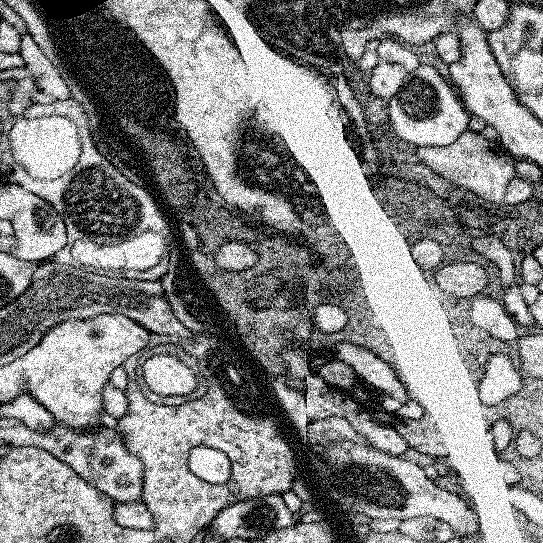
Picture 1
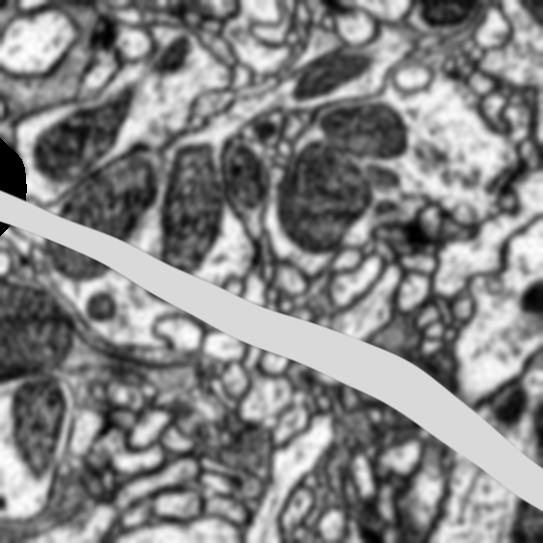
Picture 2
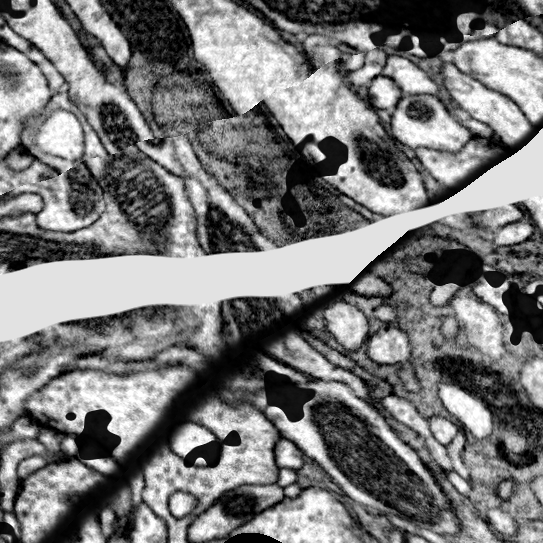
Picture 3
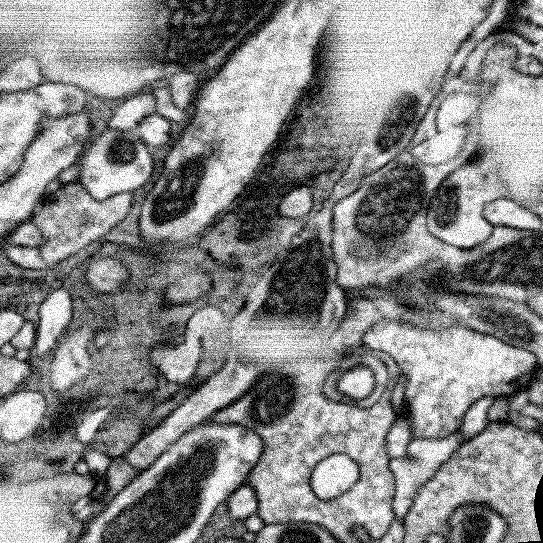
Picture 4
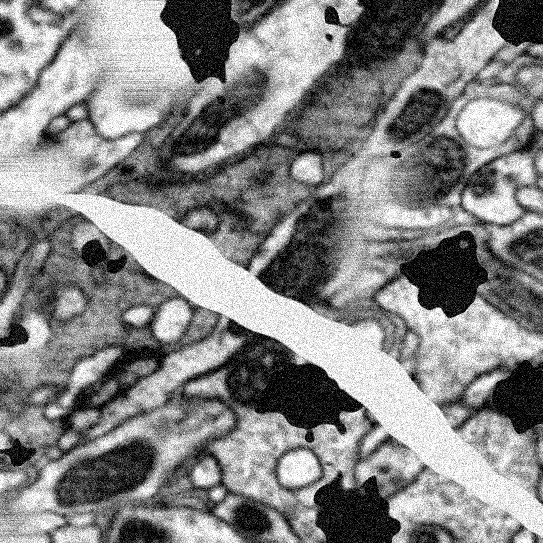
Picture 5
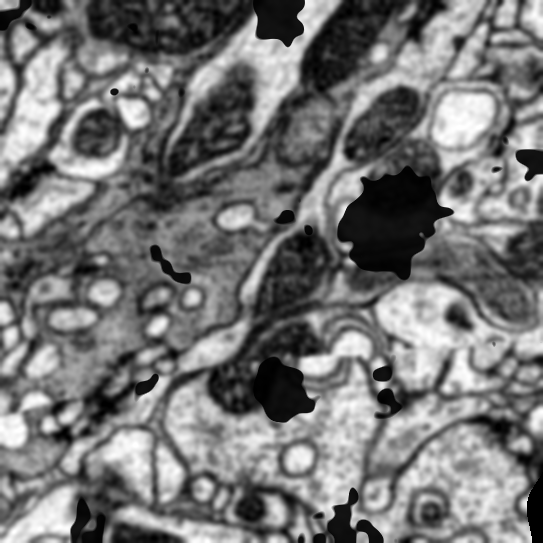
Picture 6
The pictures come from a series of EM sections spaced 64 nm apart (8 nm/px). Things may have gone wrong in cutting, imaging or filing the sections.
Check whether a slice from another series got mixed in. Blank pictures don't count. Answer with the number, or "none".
2

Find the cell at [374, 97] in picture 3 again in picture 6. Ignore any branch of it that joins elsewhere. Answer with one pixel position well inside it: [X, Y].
[133, 111]

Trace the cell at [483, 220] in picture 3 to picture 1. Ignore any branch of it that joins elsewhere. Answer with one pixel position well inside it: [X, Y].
[529, 171]

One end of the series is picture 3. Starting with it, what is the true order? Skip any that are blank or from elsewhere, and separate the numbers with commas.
3, 4, 5, 1, 6

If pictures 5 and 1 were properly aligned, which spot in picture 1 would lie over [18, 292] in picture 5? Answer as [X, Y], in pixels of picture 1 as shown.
[507, 277]

